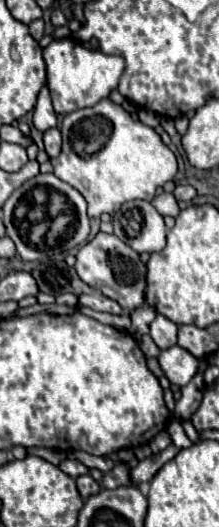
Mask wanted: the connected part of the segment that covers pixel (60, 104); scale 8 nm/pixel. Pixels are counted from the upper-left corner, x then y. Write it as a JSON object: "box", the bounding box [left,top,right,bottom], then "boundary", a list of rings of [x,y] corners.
{"box":[43,39,125,115],"boundary":[[[53,39],[51,45],[43,49],[43,59],[47,65],[47,87],[51,93],[53,109],[59,115],[91,107],[99,99],[109,97],[109,91],[117,87],[125,67],[121,57],[103,55],[101,51],[89,51],[75,39]]]}

